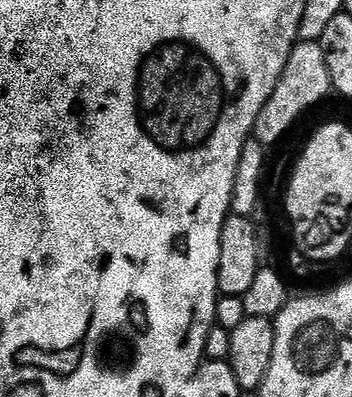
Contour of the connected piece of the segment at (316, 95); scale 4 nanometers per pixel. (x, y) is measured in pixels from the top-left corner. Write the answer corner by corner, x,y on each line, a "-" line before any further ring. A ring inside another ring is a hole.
300,40
292,47
290,58
282,70
282,78
276,83
275,90
270,94
262,114
258,114
255,139
265,146
276,144
280,139
291,133
288,124
296,117
296,112
304,110
311,113
319,100
324,100
332,92
330,70
326,70
326,54
322,54
322,46
314,40

